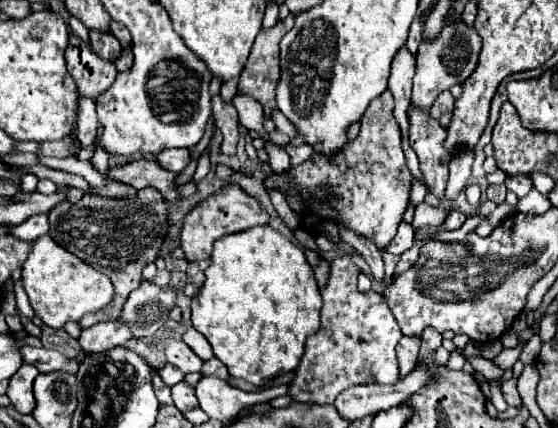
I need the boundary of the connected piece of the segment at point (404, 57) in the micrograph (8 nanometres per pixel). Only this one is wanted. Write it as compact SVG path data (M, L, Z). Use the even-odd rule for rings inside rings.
M403 46L399 52L397 52L397 58L393 58L393 64L391 64L391 76L389 76L389 90L395 98L395 118L401 126L401 132L403 132L403 152L407 156L407 162L409 162L409 154L411 154L411 146L409 146L409 122L407 122L407 108L411 104L411 80L415 76L415 58L413 54L409 54L407 46Z

